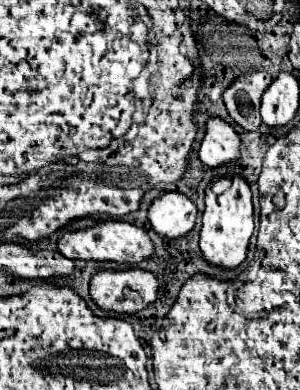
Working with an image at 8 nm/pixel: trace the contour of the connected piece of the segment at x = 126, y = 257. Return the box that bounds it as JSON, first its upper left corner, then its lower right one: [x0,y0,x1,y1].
[59,222,155,264]

